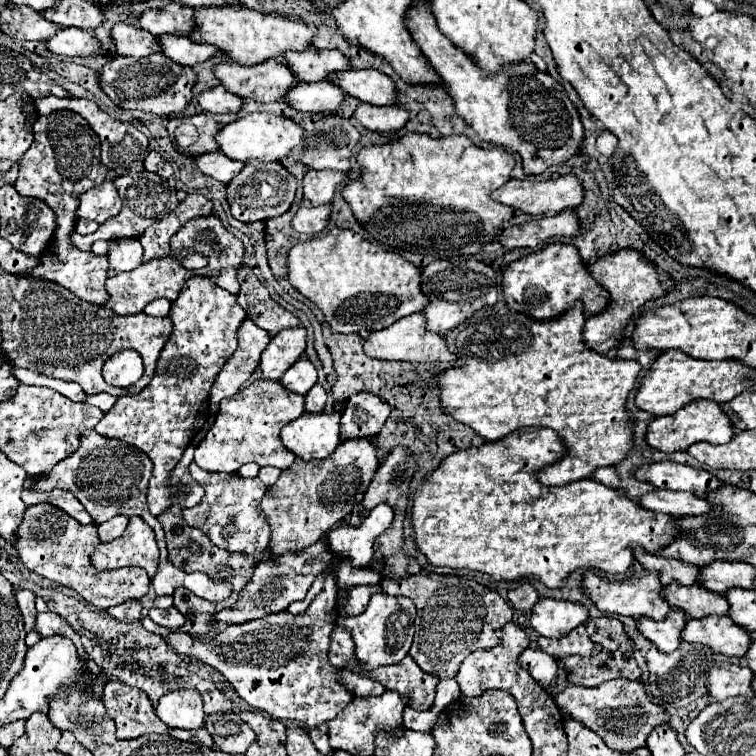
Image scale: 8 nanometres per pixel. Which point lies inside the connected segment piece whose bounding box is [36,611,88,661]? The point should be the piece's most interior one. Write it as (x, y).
(48, 623)

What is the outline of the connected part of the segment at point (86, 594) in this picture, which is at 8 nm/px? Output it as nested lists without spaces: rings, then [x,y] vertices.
[[[38,503],[26,507],[22,523],[14,533],[14,537],[16,539],[12,547],[16,549],[18,557],[30,571],[50,581],[56,581],[64,587],[74,589],[98,609],[108,609],[112,605],[124,603],[126,599],[140,599],[148,593],[150,577],[140,567],[98,571],[90,559],[100,545],[96,525],[80,525],[76,519],[66,515],[62,509],[54,507],[52,503]]]

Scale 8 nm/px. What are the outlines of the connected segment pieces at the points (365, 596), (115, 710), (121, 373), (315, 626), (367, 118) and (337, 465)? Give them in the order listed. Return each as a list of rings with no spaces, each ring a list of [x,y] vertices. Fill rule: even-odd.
[[[380,585],[374,587],[350,587],[350,603],[346,603],[346,607],[340,607],[340,615],[358,615],[366,609],[370,597],[380,591]]]
[[[108,681],[104,685],[102,701],[108,717],[112,717],[118,727],[118,739],[136,739],[140,735],[168,731],[166,723],[156,717],[148,695],[138,687]]]
[[[120,351],[118,355],[112,355],[112,359],[104,365],[106,377],[110,377],[112,383],[120,387],[130,387],[134,385],[142,373],[142,357],[136,351]]]
[[[326,575],[322,593],[302,615],[280,611],[262,619],[228,625],[224,631],[208,637],[190,637],[184,632],[165,637],[178,655],[194,657],[214,669],[218,669],[238,691],[238,695],[254,709],[268,713],[272,719],[298,721],[306,727],[316,727],[334,719],[352,699],[350,689],[338,679],[338,667],[328,661],[330,635],[336,627],[336,587],[334,575]]]
[[[360,103],[354,117],[358,119],[358,123],[362,127],[376,131],[376,133],[384,133],[384,135],[386,133],[398,133],[408,123],[408,111],[398,107],[398,105],[374,107],[374,105]]]
[[[344,439],[326,459],[294,459],[294,463],[280,473],[278,481],[268,487],[260,503],[272,529],[272,557],[286,551],[296,553],[322,539],[334,523],[342,521],[354,507],[360,505],[376,469],[378,451],[370,439]]]

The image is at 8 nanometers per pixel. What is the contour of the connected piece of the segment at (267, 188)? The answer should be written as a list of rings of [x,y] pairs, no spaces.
[[[250,161],[228,183],[228,203],[230,203],[232,217],[244,223],[266,221],[270,217],[278,217],[286,213],[294,201],[294,193],[296,193],[296,179],[282,163]]]

